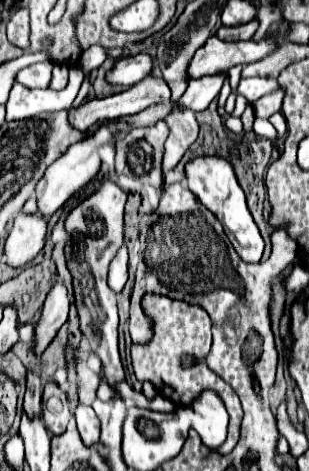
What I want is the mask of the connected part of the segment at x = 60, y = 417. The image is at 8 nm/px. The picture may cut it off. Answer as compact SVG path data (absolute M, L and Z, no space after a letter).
M46 383L42 391L42 409L44 409L44 425L52 435L62 435L70 421L70 409L66 405L66 395L56 383Z

